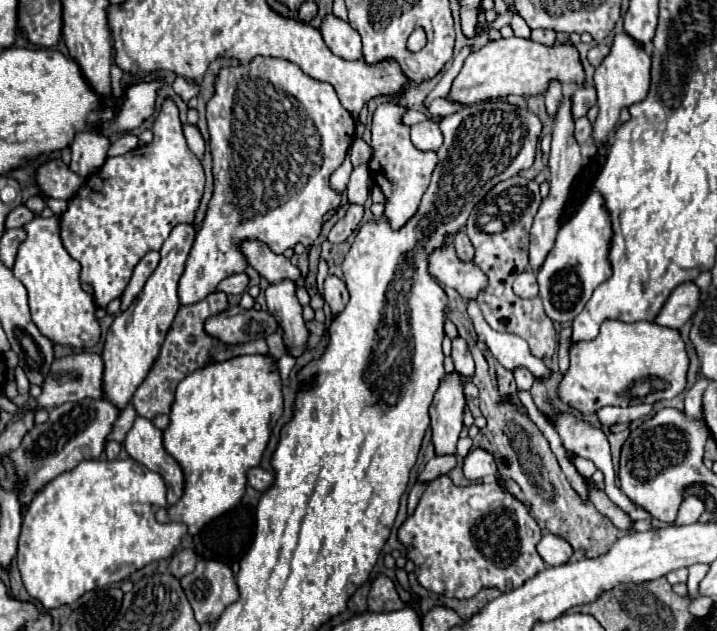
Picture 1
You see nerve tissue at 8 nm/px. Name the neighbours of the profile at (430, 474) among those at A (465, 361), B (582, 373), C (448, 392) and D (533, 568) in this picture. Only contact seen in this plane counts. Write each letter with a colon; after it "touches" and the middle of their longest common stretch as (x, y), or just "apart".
A: apart
B: apart
C: touches (445, 453)
D: touches (438, 476)

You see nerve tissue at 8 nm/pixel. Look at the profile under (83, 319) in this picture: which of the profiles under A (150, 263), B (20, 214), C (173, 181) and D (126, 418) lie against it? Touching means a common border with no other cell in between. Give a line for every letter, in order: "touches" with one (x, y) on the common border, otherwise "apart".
A: apart
B: touches (29, 221)
C: touches (68, 251)
D: apart

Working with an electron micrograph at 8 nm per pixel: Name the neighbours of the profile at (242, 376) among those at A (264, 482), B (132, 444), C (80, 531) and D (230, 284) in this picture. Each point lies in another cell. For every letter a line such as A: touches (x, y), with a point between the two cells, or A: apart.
A: touches (246, 474)
B: touches (180, 467)
C: touches (171, 520)
D: apart

